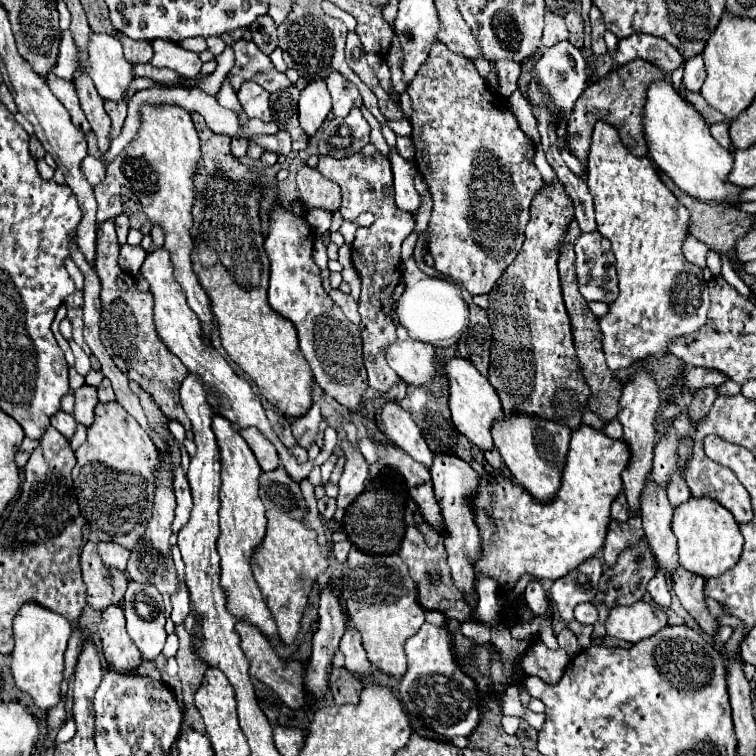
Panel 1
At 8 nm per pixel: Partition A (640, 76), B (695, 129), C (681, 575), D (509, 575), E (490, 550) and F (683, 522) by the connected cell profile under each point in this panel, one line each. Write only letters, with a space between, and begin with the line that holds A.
A
B
C
D E
F

